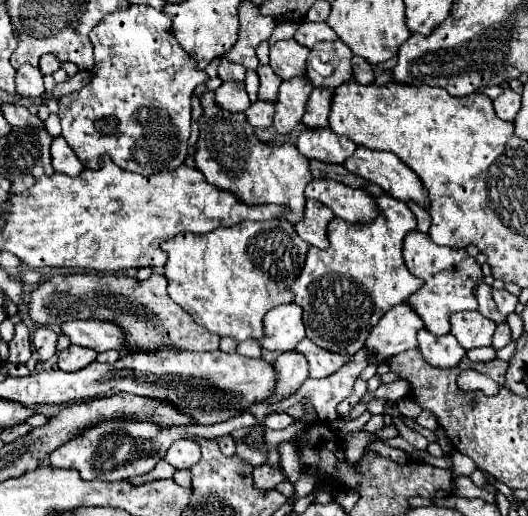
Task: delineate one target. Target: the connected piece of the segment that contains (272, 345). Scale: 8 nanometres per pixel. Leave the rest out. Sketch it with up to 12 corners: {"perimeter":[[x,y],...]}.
{"perimeter":[[294,303],[270,309],[258,339],[282,353],[304,339],[302,309]]}

